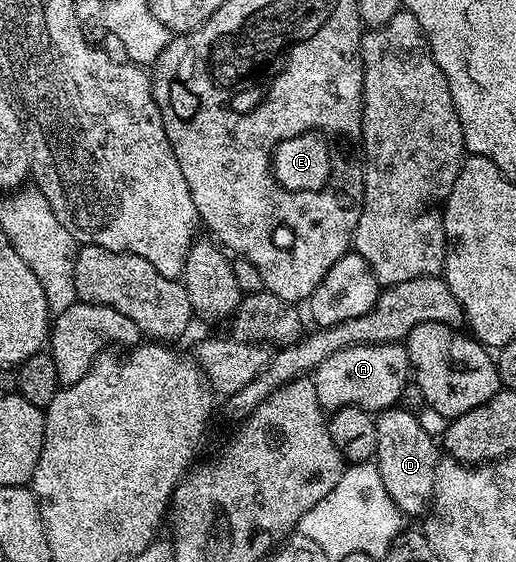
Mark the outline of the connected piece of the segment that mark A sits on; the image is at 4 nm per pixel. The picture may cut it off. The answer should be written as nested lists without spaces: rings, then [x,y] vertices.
[[[400,343],[355,345],[339,349],[330,355],[330,359],[322,359],[311,378],[314,391],[318,391],[318,403],[325,411],[353,405],[375,415],[381,409],[391,409],[399,402],[402,389],[410,380],[408,350]]]

